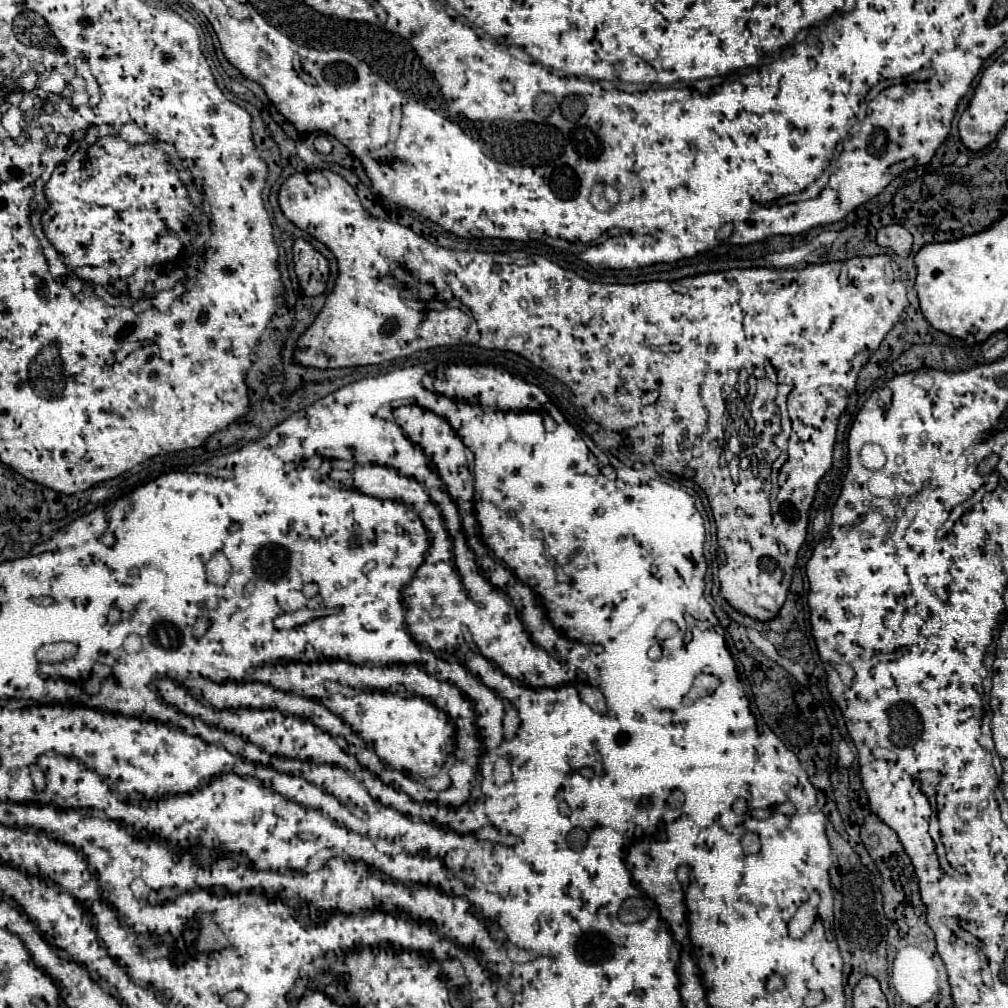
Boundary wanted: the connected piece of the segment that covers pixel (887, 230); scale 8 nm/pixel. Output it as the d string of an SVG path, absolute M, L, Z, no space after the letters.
M891 224L891 226L883 226L877 232L877 244L891 248L897 256L907 256L913 246L913 236L903 226Z

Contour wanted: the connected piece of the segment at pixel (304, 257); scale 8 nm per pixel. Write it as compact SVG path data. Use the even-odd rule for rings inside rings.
M303 238L295 240L293 256L295 256L295 272L299 276L299 284L305 290L305 294L309 296L321 294L327 288L329 278L327 258Z

